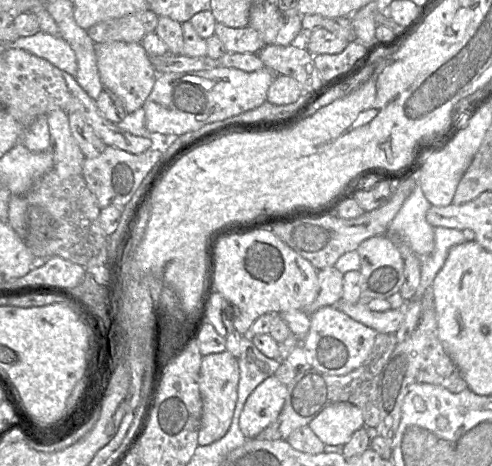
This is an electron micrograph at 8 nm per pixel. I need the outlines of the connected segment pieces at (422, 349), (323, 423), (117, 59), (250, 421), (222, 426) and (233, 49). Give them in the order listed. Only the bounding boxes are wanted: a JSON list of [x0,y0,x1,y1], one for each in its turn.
[[377,308,468,444],[309,402,363,446],[94,41,158,114],[239,375,287,439],[198,351,239,445],[215,21,265,54]]

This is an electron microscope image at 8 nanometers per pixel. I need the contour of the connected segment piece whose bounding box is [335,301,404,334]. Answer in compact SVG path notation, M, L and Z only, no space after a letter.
M340 301L335 306L355 321L372 328L377 333L395 334L404 320L404 306L384 312L369 310L358 302L350 304Z

